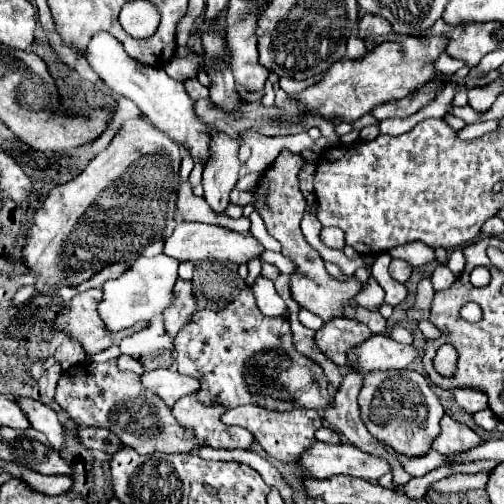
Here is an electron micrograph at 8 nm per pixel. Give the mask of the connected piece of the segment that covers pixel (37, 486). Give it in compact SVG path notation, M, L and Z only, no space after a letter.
M5 462L1 466L5 472L9 472L13 478L23 478L33 490L41 492L41 494L49 494L49 496L61 496L65 492L71 490L73 486L73 478L71 476L45 476L45 474L39 474L27 466L19 466L19 464L11 464L11 462Z

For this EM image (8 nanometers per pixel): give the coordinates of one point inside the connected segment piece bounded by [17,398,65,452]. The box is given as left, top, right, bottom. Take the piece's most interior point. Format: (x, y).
(42, 418)

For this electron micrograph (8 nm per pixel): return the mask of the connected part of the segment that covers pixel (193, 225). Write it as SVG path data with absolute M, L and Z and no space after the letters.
M185 222L179 224L173 234L165 240L163 252L171 258L177 258L179 262L199 262L199 260L219 260L219 262L235 262L235 264L245 264L253 258L259 258L263 254L263 246L253 238L251 232L233 232L223 226L215 224L201 224L201 222Z

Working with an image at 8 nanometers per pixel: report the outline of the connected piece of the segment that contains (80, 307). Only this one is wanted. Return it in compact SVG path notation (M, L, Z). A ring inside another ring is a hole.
M99 288L77 292L71 300L71 306L65 306L55 320L55 328L67 330L71 338L83 344L83 350L87 354L103 352L105 348L119 344L125 336L131 336L133 332L143 328L143 324L135 324L127 330L109 332L97 310L101 298L103 298L103 292Z

